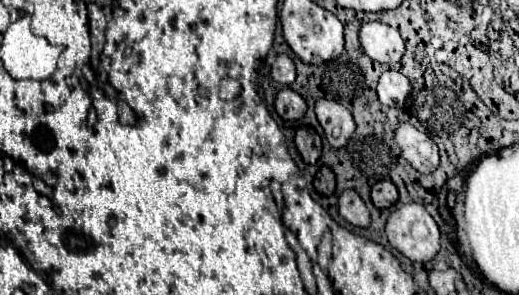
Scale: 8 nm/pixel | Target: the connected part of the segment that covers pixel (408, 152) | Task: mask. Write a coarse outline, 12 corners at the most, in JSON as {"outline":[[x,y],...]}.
{"outline":[[412,124],[394,140],[422,174],[438,168],[438,146]]}

